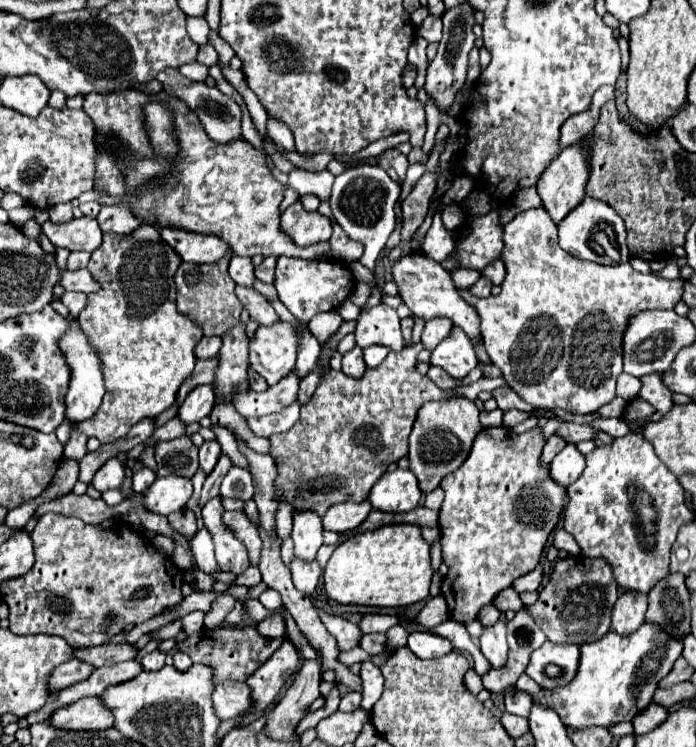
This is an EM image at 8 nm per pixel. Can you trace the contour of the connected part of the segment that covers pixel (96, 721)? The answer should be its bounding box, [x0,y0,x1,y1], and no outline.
[51,697,113,731]

